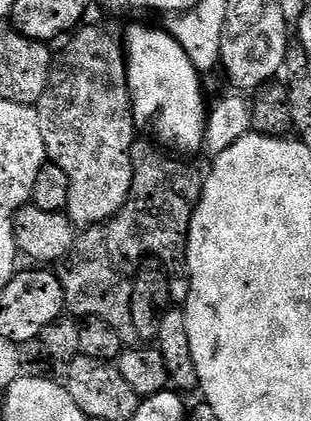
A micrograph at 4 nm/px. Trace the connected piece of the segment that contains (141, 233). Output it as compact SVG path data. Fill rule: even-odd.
M134 143L129 154L133 181L125 204L110 220L84 229L55 268L63 286L66 309L77 318L94 316L107 322L125 346L136 345L139 340L131 319L132 284L137 270L150 258L161 266L186 263L189 227L203 187L202 173L184 164L181 161L184 159L174 158L152 143L144 143Z

